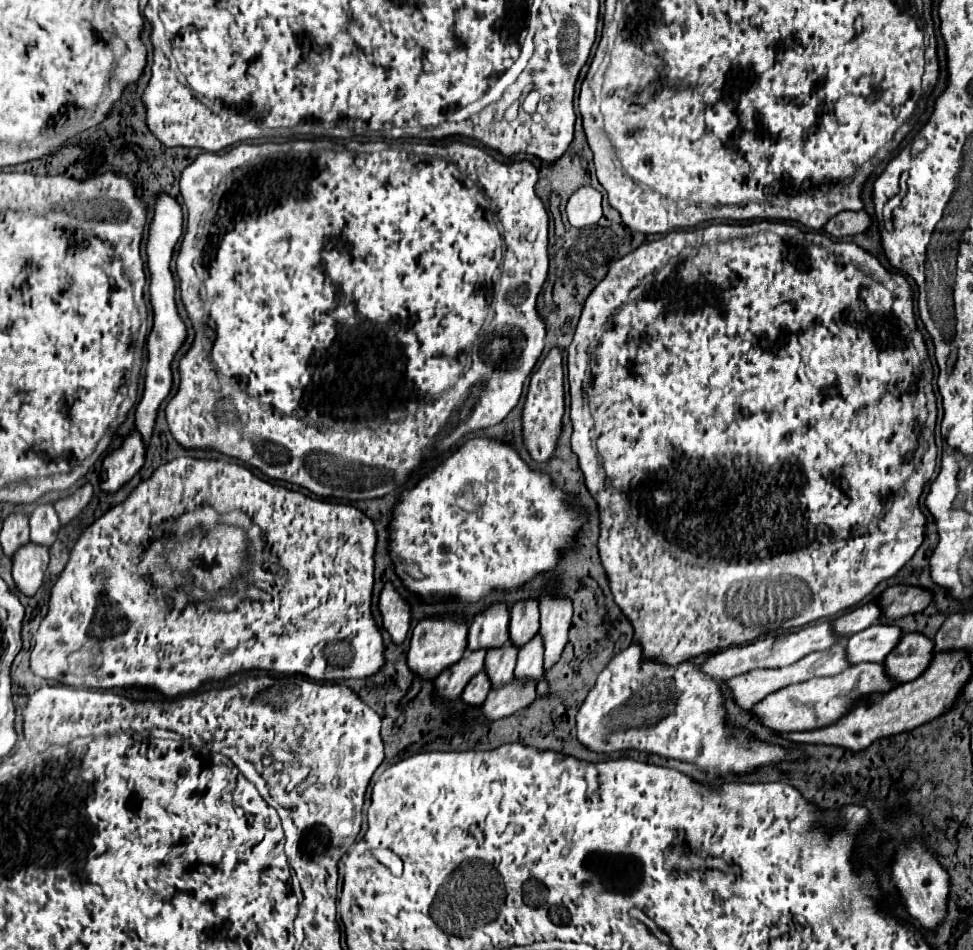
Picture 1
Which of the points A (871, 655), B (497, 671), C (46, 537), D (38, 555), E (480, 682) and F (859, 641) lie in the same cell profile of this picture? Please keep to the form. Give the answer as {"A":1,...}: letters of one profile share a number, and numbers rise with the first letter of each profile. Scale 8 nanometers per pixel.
{"A":1,"B":2,"C":3,"D":4,"E":5,"F":1}

